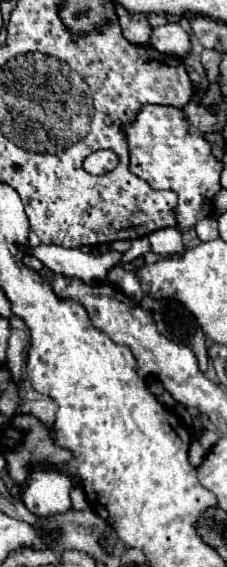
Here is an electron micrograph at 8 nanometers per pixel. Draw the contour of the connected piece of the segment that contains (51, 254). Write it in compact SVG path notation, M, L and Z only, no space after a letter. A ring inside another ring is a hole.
M41 245L37 249L29 249L29 255L37 257L53 273L63 277L77 277L87 285L107 281L109 269L119 265L123 259L123 253L117 251L91 255L83 253L81 249L67 249L59 245Z

